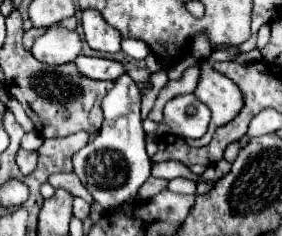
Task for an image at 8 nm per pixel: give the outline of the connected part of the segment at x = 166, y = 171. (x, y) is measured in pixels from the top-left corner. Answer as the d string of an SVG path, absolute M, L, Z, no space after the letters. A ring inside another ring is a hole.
M160 162L160 164L154 164L152 166L152 176L166 178L166 180L172 180L176 176L184 176L184 178L192 178L192 180L200 182L200 176L192 174L190 168L184 166L182 162Z

